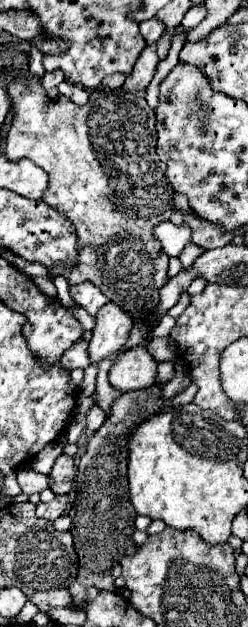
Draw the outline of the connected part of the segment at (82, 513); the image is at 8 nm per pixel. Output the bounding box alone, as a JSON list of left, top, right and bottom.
[69,380,167,610]

